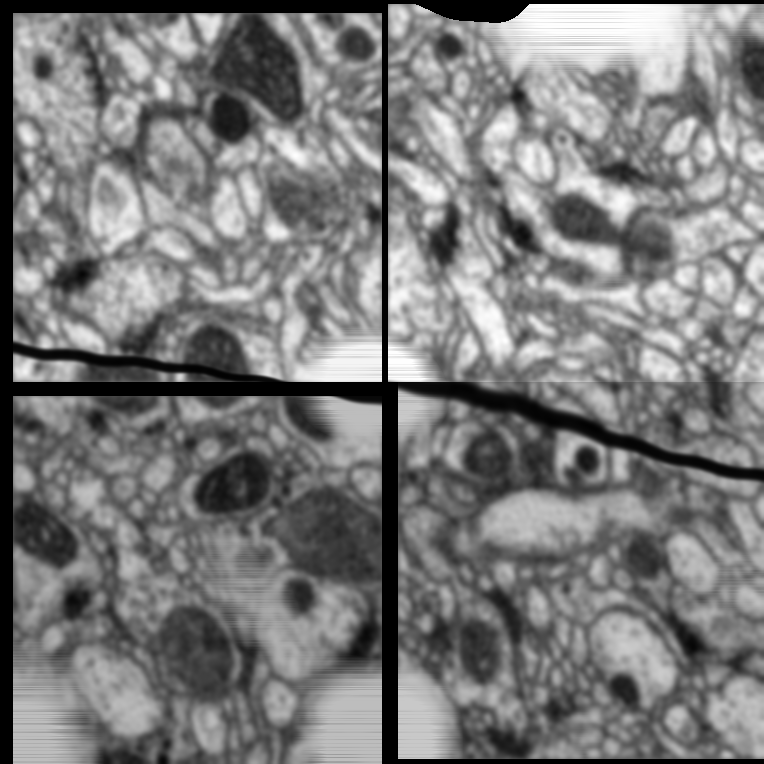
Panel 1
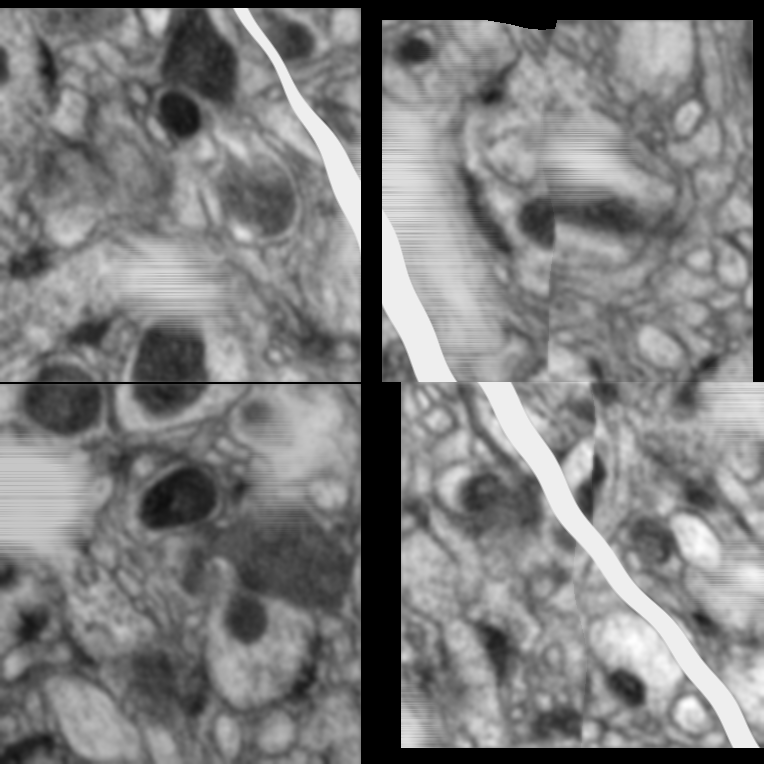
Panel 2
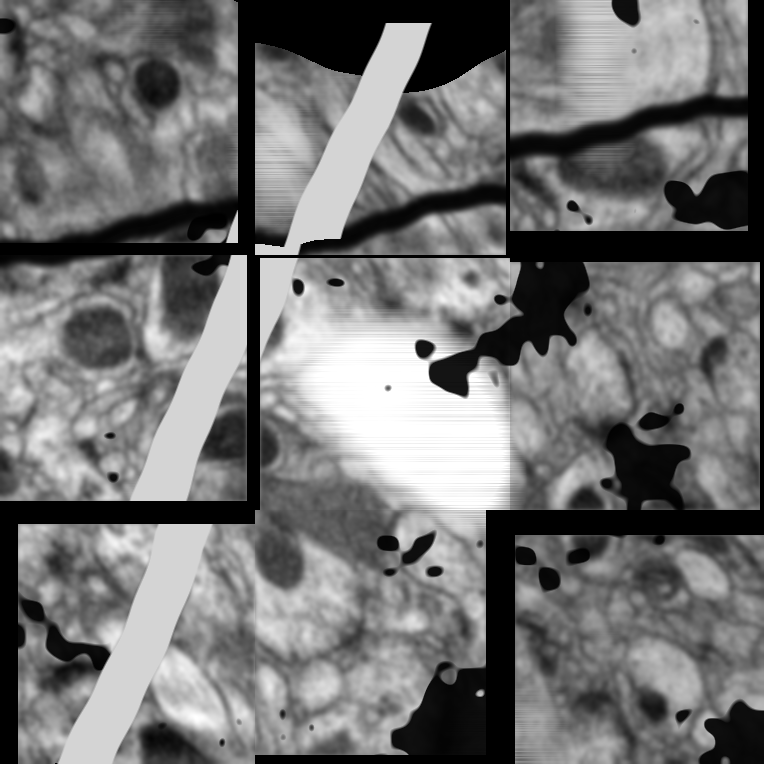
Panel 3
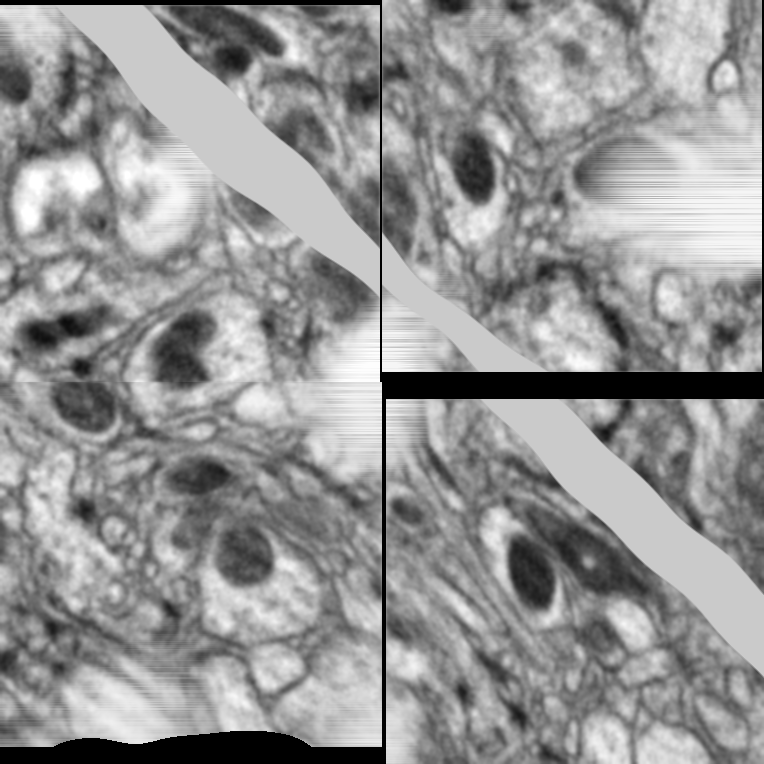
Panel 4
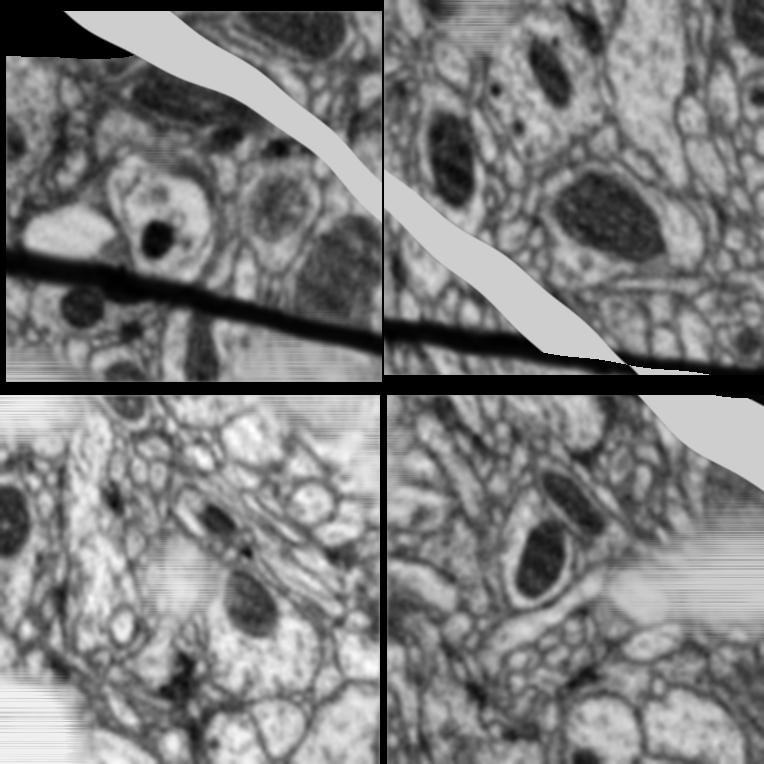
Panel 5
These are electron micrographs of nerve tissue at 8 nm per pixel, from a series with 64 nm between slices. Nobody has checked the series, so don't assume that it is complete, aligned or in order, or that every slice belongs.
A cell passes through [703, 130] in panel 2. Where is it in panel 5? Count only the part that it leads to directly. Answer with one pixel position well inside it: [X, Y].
[703, 161]

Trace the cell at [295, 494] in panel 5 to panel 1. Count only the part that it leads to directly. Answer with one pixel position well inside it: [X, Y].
[370, 482]

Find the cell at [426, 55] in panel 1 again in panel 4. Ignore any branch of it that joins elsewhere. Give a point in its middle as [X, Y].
[450, 44]

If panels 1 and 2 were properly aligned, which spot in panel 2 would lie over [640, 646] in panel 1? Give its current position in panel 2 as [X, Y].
[644, 638]

